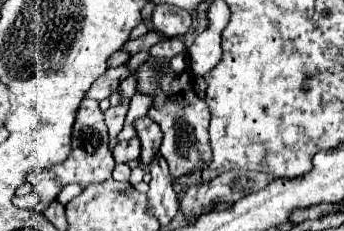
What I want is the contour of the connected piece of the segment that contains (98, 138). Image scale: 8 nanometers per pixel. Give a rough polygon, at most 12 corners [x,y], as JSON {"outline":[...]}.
{"outline":[[83,99],[67,161],[31,171],[43,213],[67,183],[87,187],[115,167],[99,101]]}

